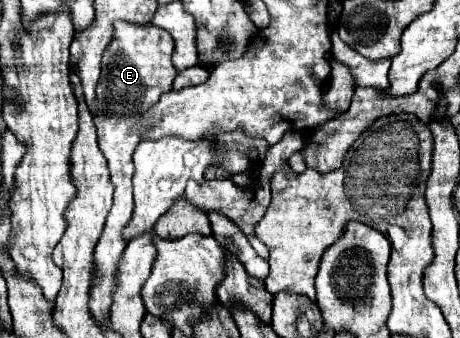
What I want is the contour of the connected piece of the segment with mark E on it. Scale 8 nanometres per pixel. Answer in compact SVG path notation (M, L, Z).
M124 20L114 22L114 38L102 56L102 76L96 86L96 112L94 124L98 130L98 144L102 154L106 156L112 184L116 186L114 192L114 206L106 218L104 232L96 244L94 258L96 258L96 280L90 296L90 310L98 322L110 312L112 304L112 288L116 276L116 264L126 248L126 240L122 238L122 228L130 222L134 202L132 202L132 152L140 142L138 134L130 134L132 128L138 124L142 114L150 110L164 92L172 90L172 82L176 78L176 70L170 62L174 50L172 36L154 26L154 24L130 24Z

